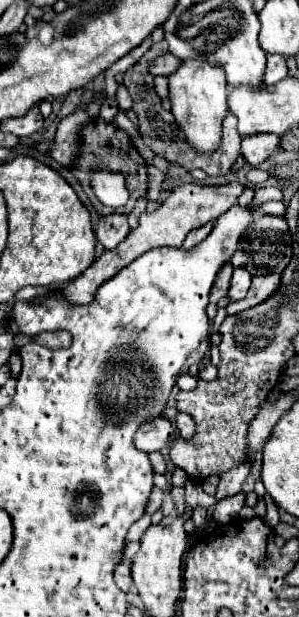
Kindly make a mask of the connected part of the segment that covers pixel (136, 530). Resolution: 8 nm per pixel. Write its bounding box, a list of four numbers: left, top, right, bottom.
[127,514,151,542]

